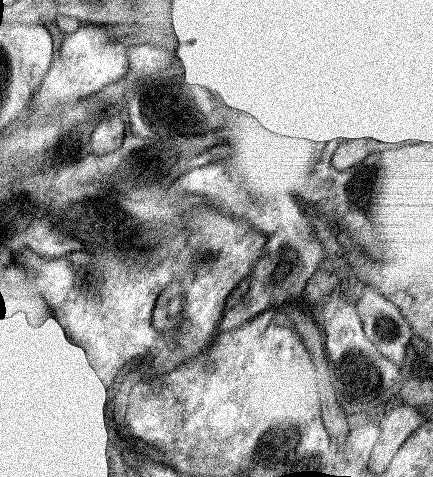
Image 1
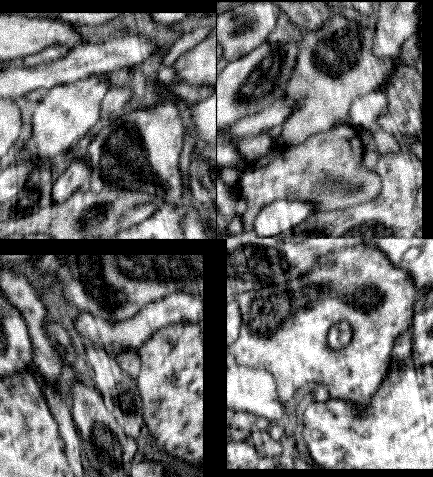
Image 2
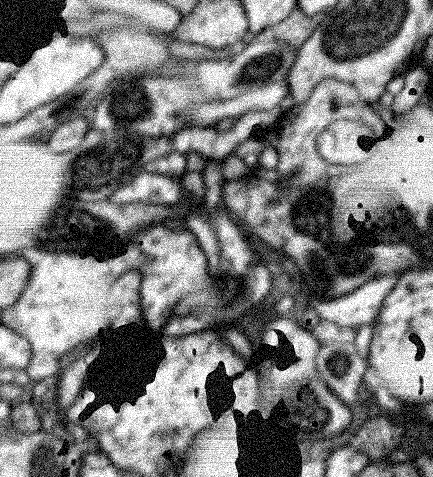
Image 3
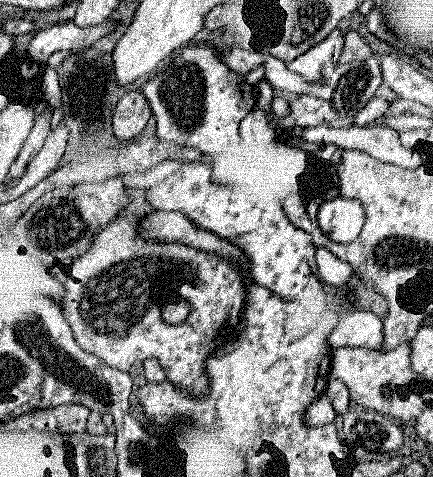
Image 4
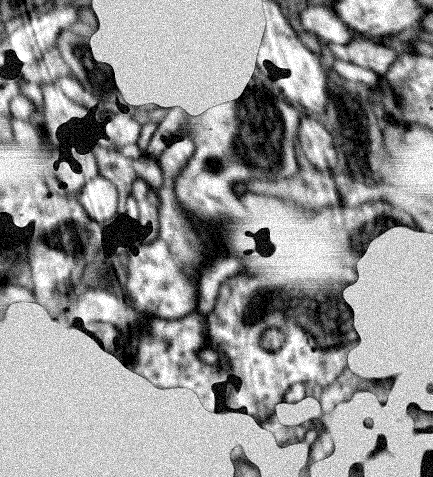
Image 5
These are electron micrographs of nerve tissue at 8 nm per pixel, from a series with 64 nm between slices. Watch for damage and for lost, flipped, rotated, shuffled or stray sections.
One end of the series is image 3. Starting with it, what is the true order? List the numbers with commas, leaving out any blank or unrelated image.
3, 1, 2, 5, 4

